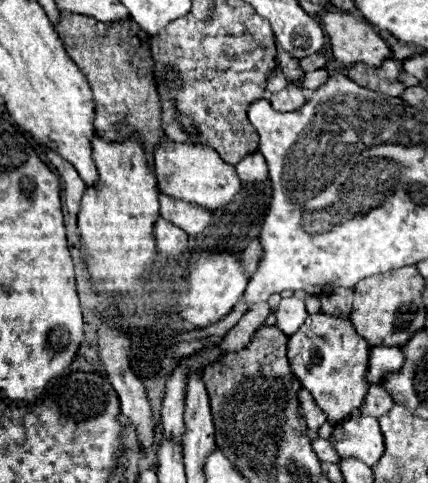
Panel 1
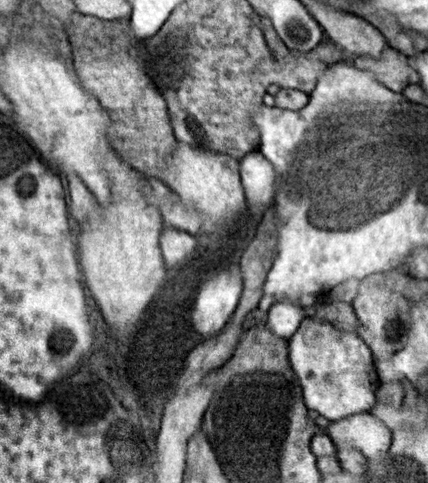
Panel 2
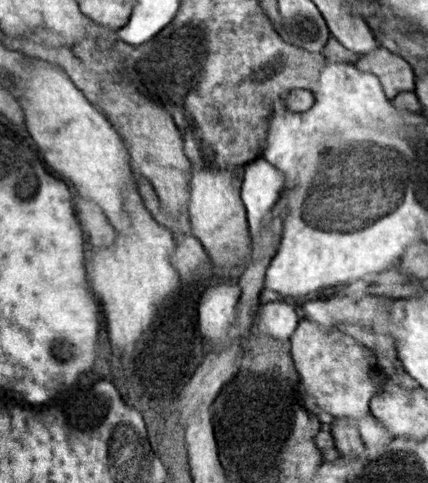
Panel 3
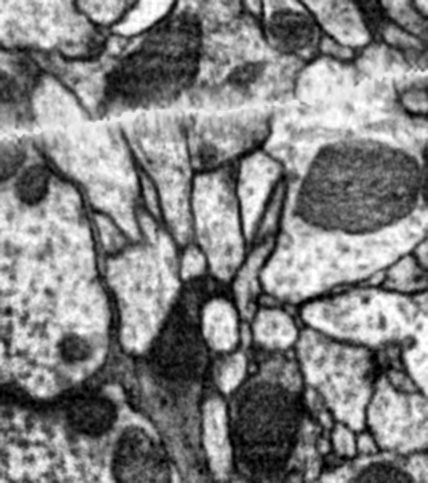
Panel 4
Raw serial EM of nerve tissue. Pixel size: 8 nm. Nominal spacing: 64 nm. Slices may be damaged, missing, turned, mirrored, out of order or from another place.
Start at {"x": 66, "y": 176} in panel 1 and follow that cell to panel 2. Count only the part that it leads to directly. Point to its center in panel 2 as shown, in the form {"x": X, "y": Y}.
{"x": 83, "y": 200}

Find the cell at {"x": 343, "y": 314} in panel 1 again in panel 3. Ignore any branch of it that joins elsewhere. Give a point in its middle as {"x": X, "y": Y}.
{"x": 383, "y": 346}

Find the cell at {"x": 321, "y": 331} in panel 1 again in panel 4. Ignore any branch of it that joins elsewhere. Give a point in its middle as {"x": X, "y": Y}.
{"x": 344, "y": 376}

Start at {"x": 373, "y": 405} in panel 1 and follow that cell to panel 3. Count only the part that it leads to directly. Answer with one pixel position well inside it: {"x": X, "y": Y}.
{"x": 399, "y": 380}

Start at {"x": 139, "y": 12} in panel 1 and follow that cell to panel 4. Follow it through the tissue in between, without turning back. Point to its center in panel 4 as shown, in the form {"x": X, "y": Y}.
{"x": 155, "y": 0}

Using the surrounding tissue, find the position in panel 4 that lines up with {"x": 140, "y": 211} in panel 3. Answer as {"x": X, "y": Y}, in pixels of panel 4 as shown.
{"x": 144, "y": 213}

